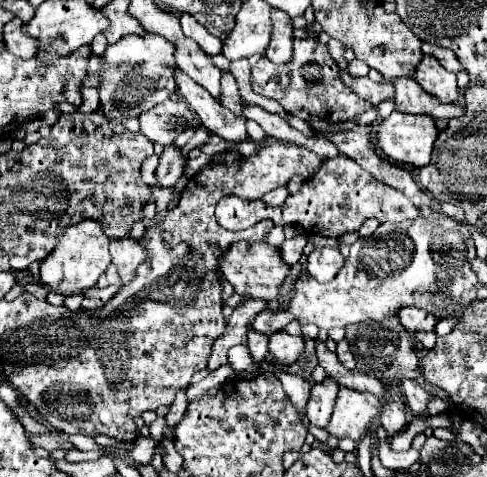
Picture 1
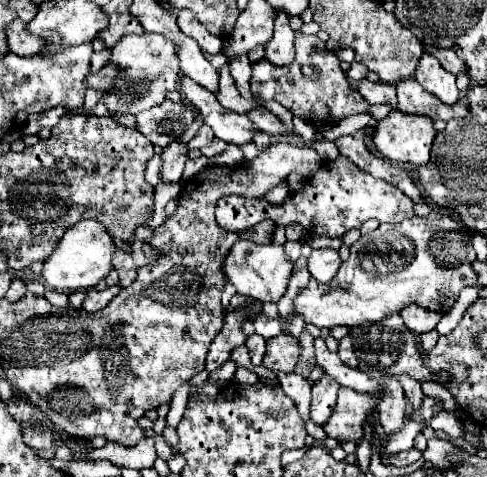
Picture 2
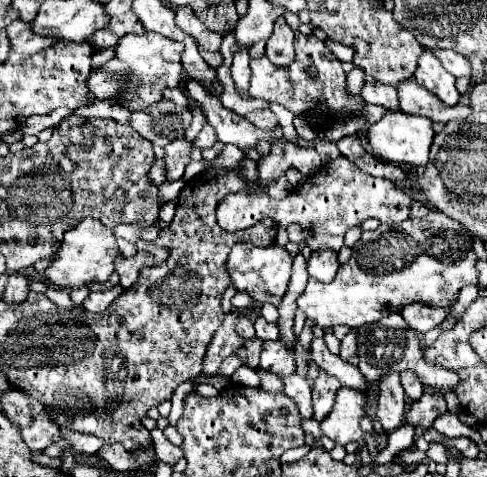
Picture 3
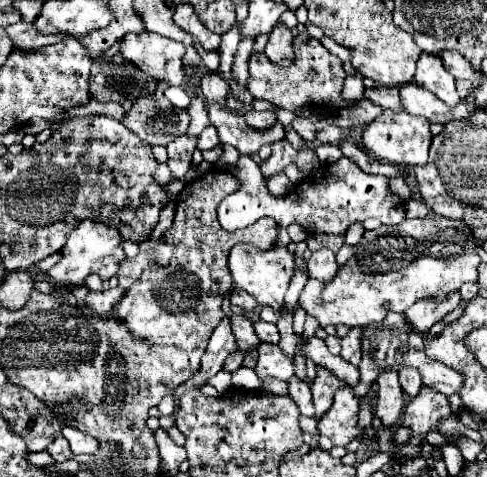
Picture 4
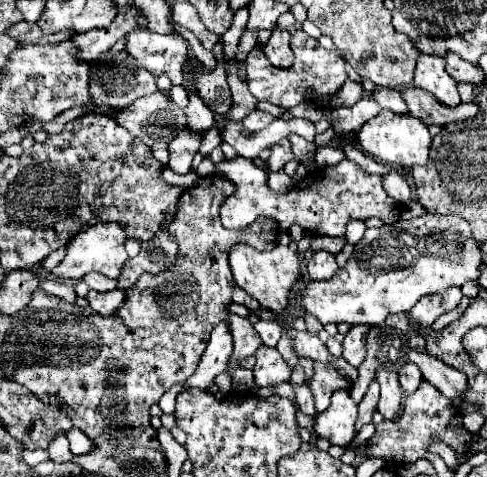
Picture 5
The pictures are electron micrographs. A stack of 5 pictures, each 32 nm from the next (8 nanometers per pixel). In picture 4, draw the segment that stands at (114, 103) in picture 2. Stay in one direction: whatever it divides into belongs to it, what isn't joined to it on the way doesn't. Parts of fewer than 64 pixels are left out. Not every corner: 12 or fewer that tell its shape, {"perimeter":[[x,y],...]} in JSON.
{"perimeter":[[148,30],[124,36],[130,64],[172,86],[184,80],[184,44]]}

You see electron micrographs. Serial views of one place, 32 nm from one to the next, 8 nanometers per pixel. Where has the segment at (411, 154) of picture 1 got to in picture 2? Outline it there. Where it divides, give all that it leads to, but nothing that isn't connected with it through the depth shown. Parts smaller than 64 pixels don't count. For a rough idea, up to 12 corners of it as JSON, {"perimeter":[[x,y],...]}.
{"perimeter":[[394,110],[374,126],[388,160],[424,166],[436,136],[428,116]]}

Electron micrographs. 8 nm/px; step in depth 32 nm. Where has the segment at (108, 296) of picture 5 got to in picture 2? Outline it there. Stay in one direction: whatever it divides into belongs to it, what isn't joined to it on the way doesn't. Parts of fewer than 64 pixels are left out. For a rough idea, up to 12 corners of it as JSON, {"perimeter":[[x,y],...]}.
{"perimeter":[[120,286],[90,290],[82,308],[100,312],[108,306]]}

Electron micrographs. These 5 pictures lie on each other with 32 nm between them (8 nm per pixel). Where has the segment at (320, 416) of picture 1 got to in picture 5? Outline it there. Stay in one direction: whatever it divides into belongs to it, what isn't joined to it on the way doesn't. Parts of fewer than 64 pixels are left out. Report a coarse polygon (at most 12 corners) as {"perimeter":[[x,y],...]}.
{"perimeter":[[314,362],[308,382],[316,410],[330,404],[334,390],[350,390],[352,382],[330,364]]}

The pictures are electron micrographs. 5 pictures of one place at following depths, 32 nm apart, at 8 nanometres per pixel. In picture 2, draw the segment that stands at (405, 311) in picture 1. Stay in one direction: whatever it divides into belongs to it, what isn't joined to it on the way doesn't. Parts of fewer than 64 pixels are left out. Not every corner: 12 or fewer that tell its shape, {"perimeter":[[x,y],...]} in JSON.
{"perimeter":[[422,306],[400,310],[404,324],[412,332],[430,332],[442,312]]}

